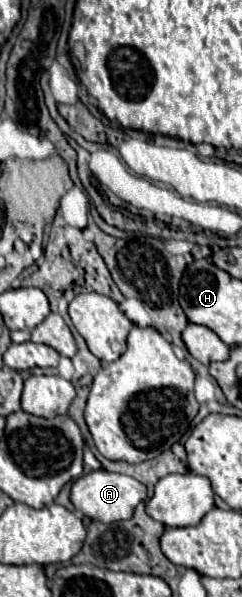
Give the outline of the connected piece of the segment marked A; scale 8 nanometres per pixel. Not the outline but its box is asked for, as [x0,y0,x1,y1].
[71,469,147,523]

